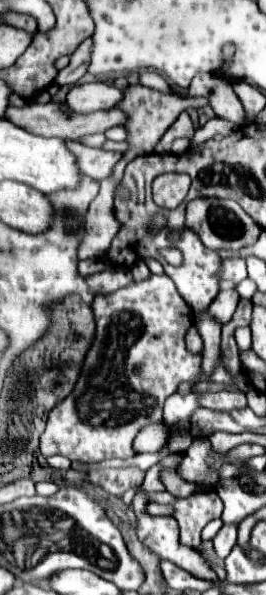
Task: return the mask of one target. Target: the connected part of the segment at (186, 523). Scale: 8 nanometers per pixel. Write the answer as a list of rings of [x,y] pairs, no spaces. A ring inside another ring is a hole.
[[[215,490],[201,492],[201,494],[189,496],[185,500],[175,500],[169,492],[149,494],[149,498],[153,502],[175,506],[173,518],[177,518],[179,528],[181,528],[181,536],[179,536],[181,544],[191,546],[191,548],[199,546],[201,530],[207,526],[207,522],[211,522],[213,518],[219,518],[221,510],[223,510],[223,502]]]

